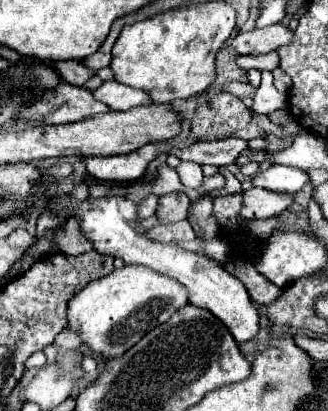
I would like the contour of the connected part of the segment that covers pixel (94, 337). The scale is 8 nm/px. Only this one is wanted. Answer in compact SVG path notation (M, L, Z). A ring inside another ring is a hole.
M124 266L120 270L114 270L110 276L104 276L104 278L90 282L82 292L78 292L70 300L66 328L80 334L82 348L86 354L102 356L104 360L112 360L112 358L122 356L128 348L132 348L148 330L166 322L184 304L188 304L188 294L186 294L184 286L178 284L176 280L166 278L162 274L156 274L154 270L150 270L146 266Z

